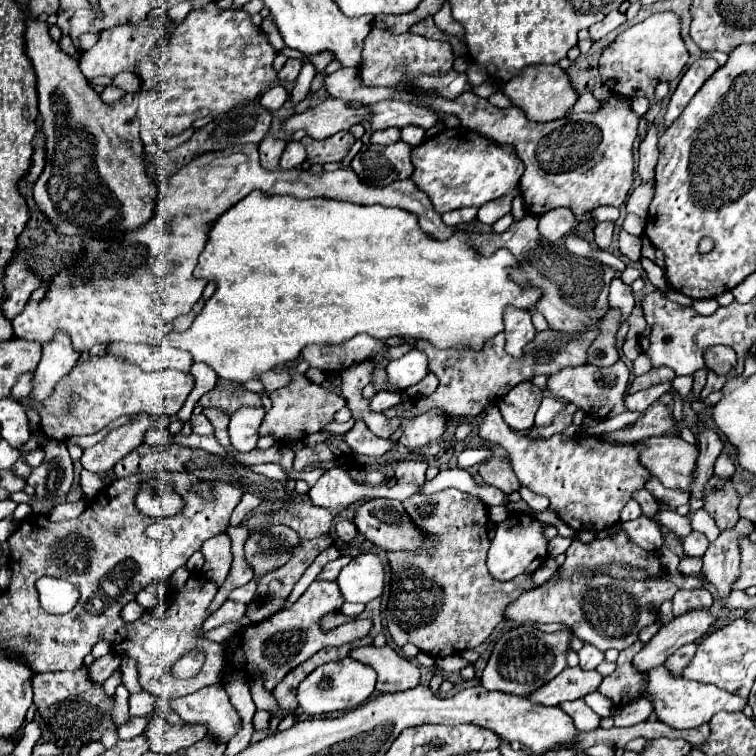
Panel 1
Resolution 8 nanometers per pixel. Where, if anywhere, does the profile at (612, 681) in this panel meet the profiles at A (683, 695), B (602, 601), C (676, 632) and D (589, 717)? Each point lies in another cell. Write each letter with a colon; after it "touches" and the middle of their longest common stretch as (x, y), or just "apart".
A: touches (644, 685)
B: touches (629, 646)
C: touches (633, 664)
D: apart

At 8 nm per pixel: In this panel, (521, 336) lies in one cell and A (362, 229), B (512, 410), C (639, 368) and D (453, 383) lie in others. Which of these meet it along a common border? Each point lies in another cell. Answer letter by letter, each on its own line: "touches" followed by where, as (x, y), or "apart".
A: touches (506, 309)
B: apart
C: apart
D: touches (512, 355)

